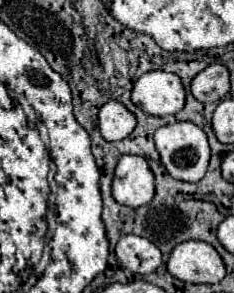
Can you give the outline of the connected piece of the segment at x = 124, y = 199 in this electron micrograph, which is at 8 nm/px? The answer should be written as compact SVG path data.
M125 154L119 158L111 192L117 204L139 208L151 202L155 196L155 178L143 156Z

